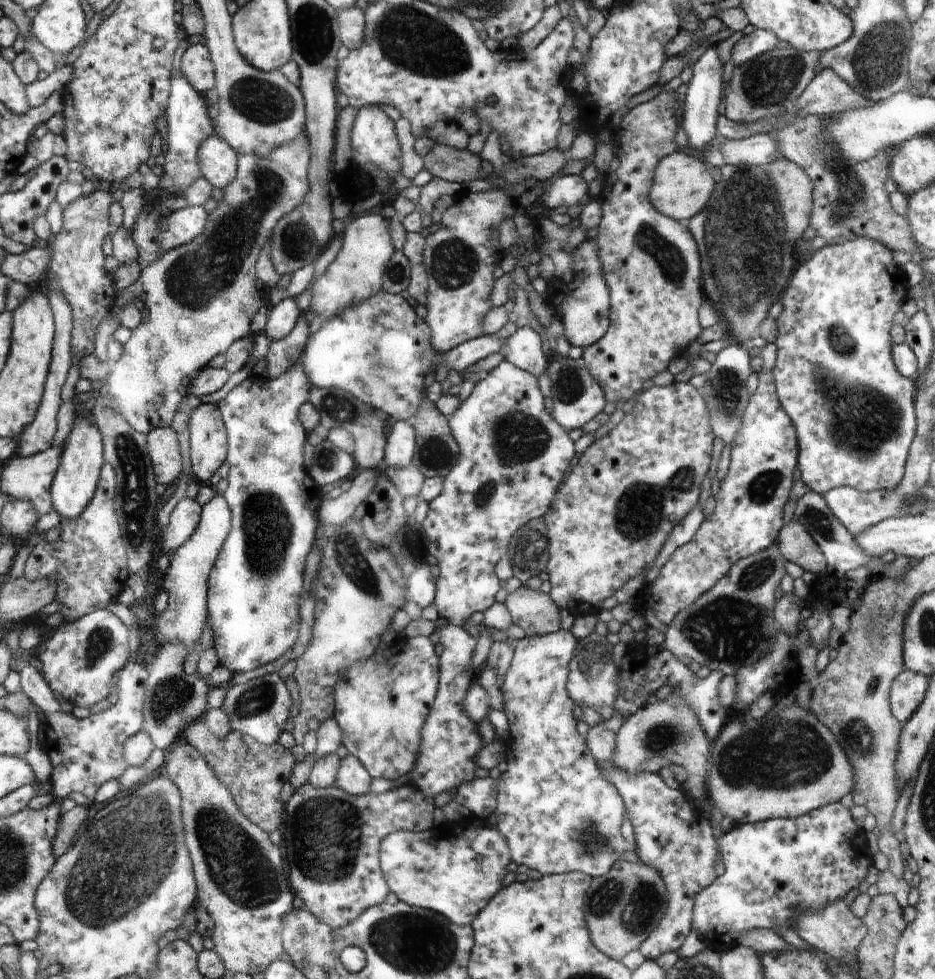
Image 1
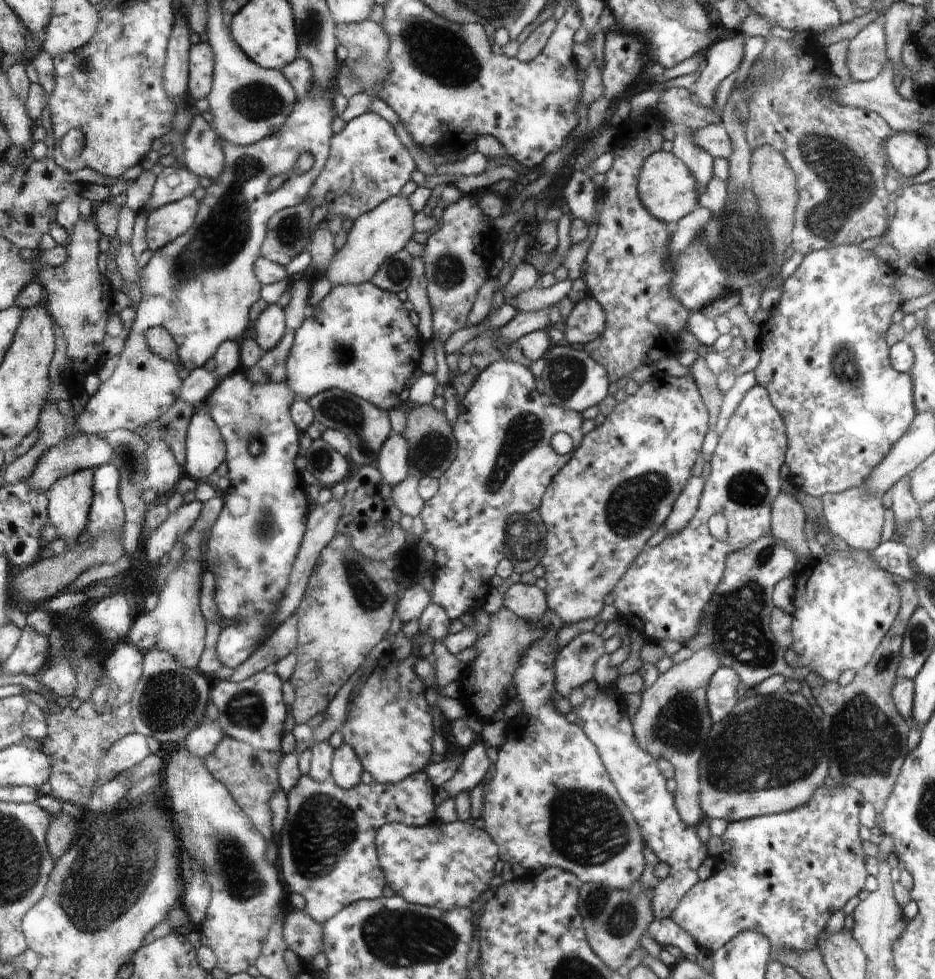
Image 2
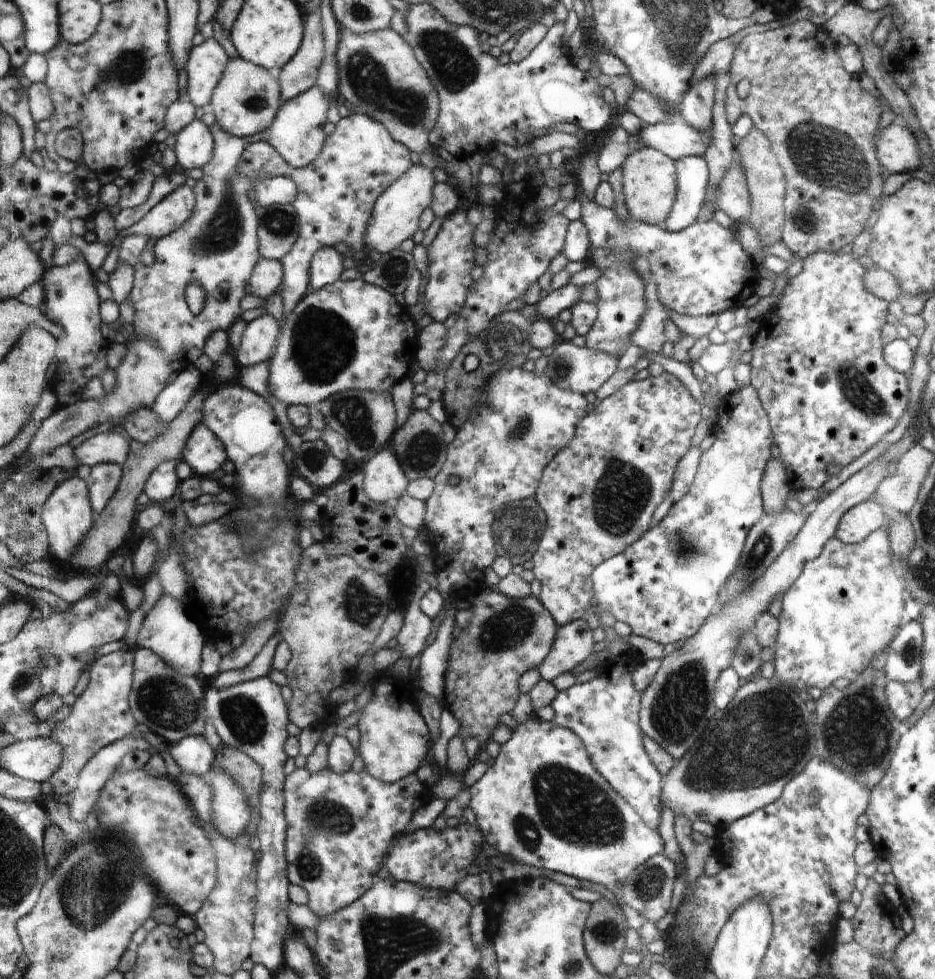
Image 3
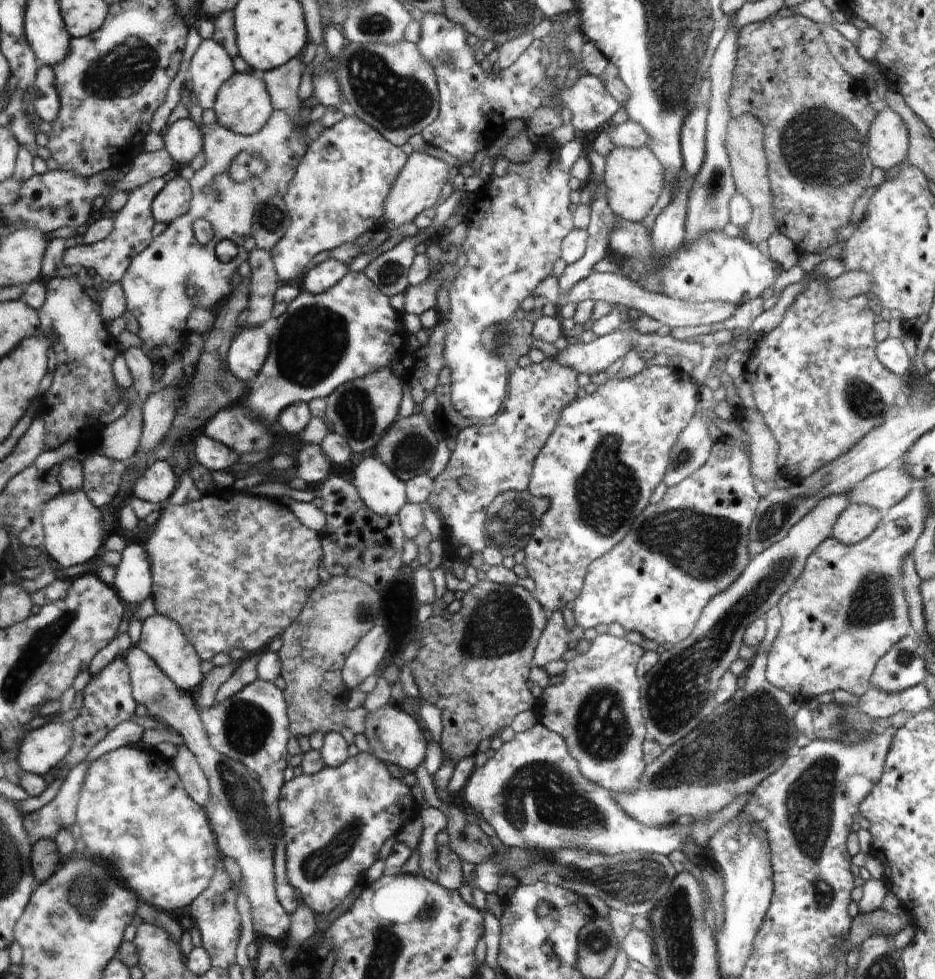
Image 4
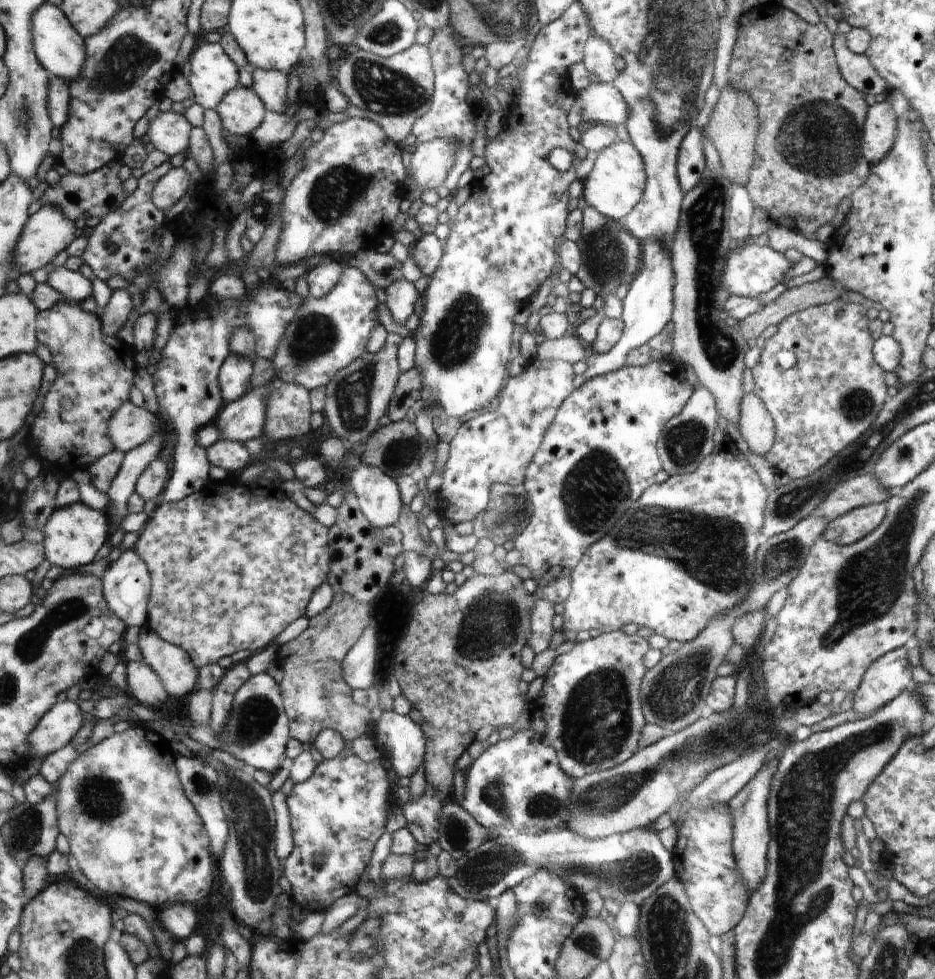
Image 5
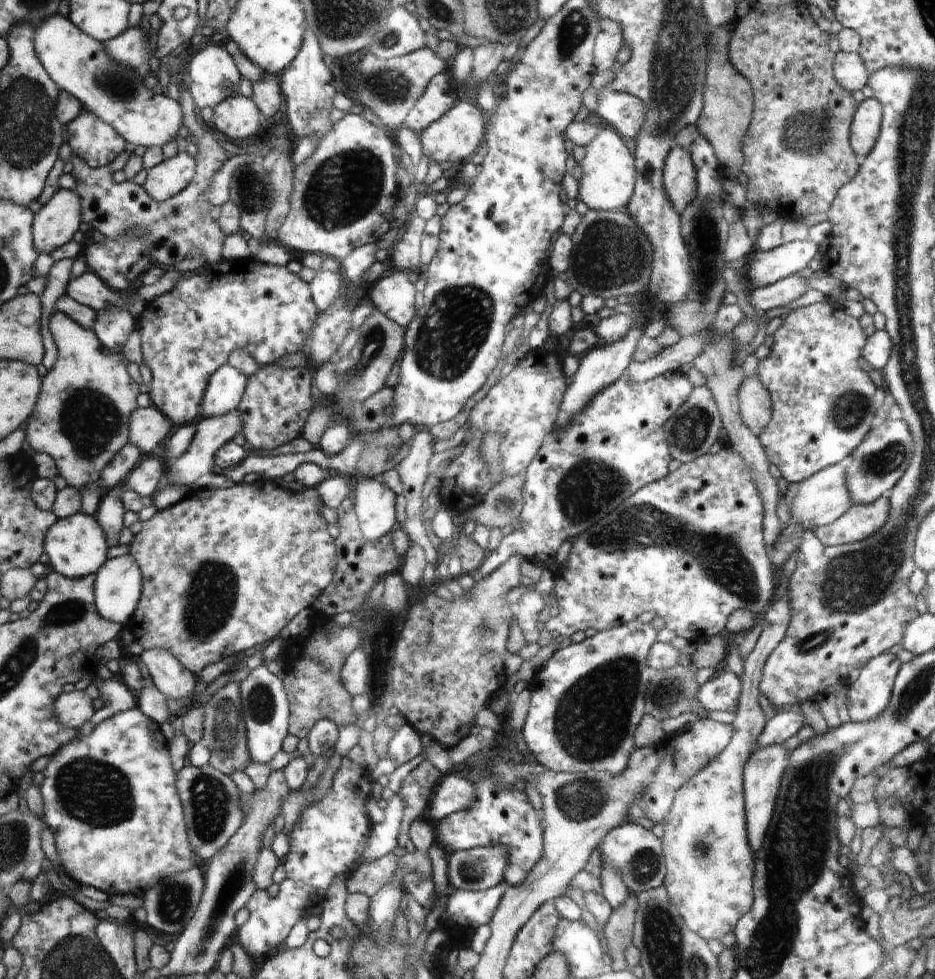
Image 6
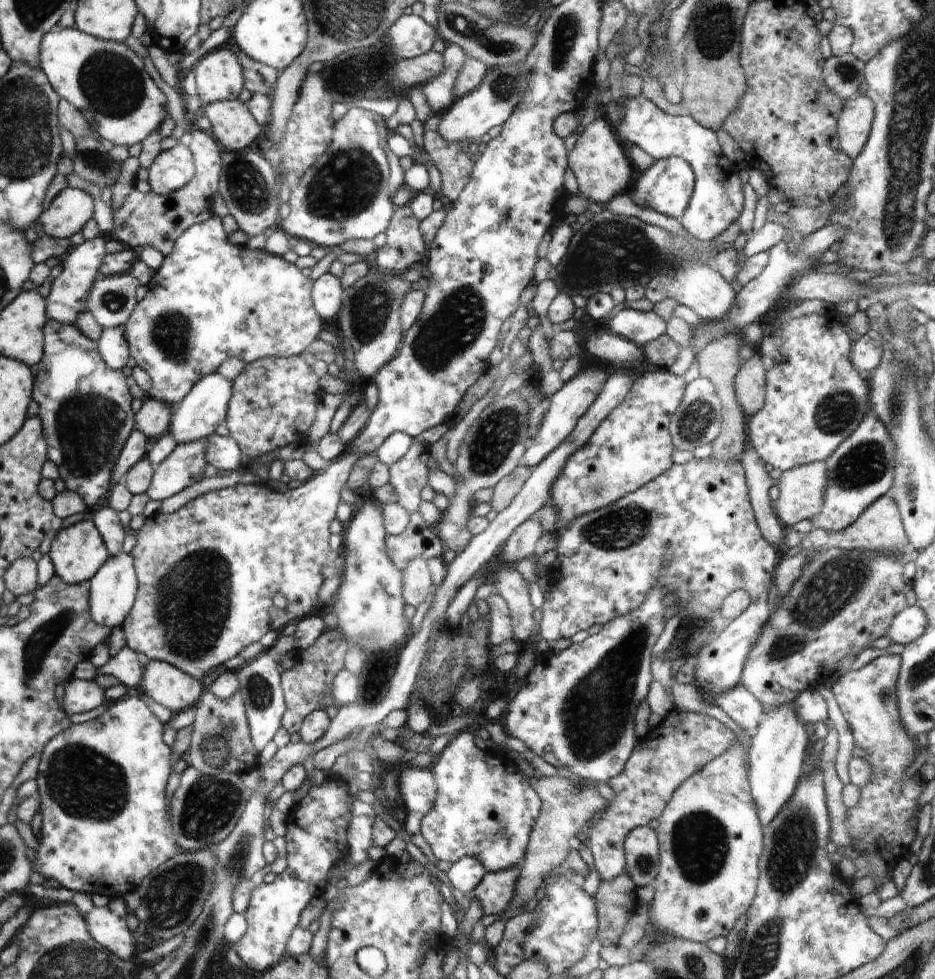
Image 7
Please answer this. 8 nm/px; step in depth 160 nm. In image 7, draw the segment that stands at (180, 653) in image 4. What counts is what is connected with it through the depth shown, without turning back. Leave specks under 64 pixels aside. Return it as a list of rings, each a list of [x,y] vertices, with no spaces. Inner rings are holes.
[[[150,660],[143,667],[141,684],[146,696],[177,713],[194,706],[202,694],[198,680],[161,660]]]

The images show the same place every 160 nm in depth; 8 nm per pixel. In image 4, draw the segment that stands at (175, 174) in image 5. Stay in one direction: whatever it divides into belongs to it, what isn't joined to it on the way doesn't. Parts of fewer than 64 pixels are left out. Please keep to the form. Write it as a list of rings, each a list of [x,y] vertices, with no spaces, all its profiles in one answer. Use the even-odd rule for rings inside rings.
[[[176,176],[164,185],[151,204],[155,222],[164,222],[168,225],[189,211],[190,198],[193,198],[190,185],[181,176]]]

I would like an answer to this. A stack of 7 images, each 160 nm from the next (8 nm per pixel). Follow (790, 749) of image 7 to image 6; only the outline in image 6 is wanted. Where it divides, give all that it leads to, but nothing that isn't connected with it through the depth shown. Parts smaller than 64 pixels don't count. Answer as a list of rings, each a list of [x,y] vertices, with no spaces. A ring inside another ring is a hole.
[[[784,742],[770,744],[766,748],[754,750],[744,766],[742,783],[744,806],[746,806],[746,832],[748,832],[750,850],[755,854],[762,847],[762,840],[764,840],[766,830],[772,820],[778,792],[782,786],[782,778],[786,774],[788,764],[790,764],[790,754],[792,752],[785,747]]]

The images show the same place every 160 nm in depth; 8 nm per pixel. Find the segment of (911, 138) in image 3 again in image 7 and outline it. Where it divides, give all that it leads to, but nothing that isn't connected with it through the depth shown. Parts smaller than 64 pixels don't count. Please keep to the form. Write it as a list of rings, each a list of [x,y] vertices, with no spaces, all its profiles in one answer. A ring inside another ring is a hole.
[[[862,95],[845,101],[836,122],[836,134],[840,149],[850,159],[856,159],[864,149],[873,121],[874,108],[868,96]]]

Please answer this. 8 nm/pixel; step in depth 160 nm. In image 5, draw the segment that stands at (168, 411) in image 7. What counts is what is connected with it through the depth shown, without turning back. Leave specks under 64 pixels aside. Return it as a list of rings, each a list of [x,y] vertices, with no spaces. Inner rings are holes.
[[[131,402],[112,416],[108,428],[116,450],[124,454],[148,442],[160,430],[155,413]]]

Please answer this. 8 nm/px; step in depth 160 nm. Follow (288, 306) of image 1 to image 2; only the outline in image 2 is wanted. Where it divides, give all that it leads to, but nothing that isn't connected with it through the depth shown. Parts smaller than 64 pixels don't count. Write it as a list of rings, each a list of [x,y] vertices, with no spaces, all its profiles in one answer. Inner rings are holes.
[[[270,305],[255,321],[256,343],[264,352],[273,350],[284,337],[284,312],[279,305]]]

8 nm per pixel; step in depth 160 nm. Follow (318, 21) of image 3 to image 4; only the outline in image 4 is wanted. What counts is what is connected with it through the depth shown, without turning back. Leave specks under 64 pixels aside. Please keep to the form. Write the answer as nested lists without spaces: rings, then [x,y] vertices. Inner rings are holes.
[[[295,56],[281,67],[260,73],[268,86],[269,96],[273,101],[273,108],[286,111],[295,121],[300,124],[299,112],[302,101],[298,98],[298,85],[305,69],[301,56]]]

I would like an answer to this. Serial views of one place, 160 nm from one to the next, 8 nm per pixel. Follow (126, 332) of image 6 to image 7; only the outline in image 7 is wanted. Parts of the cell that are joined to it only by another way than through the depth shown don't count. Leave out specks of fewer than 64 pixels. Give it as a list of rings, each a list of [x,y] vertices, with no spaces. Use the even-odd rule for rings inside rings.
[[[124,325],[106,328],[97,340],[101,355],[111,369],[120,370],[126,366],[129,358],[128,343],[125,339]]]

